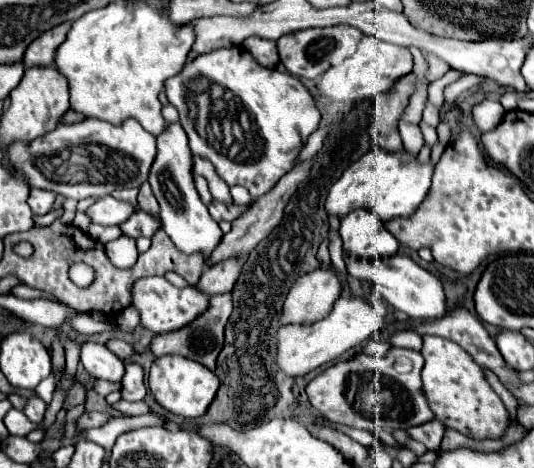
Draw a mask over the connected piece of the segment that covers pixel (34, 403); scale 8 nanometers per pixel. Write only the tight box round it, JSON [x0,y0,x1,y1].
[23,397,45,423]

